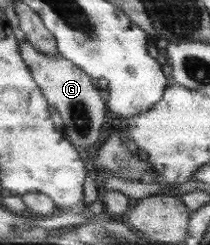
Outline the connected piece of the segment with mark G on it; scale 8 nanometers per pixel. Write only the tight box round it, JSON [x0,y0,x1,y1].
[22,41,109,150]

